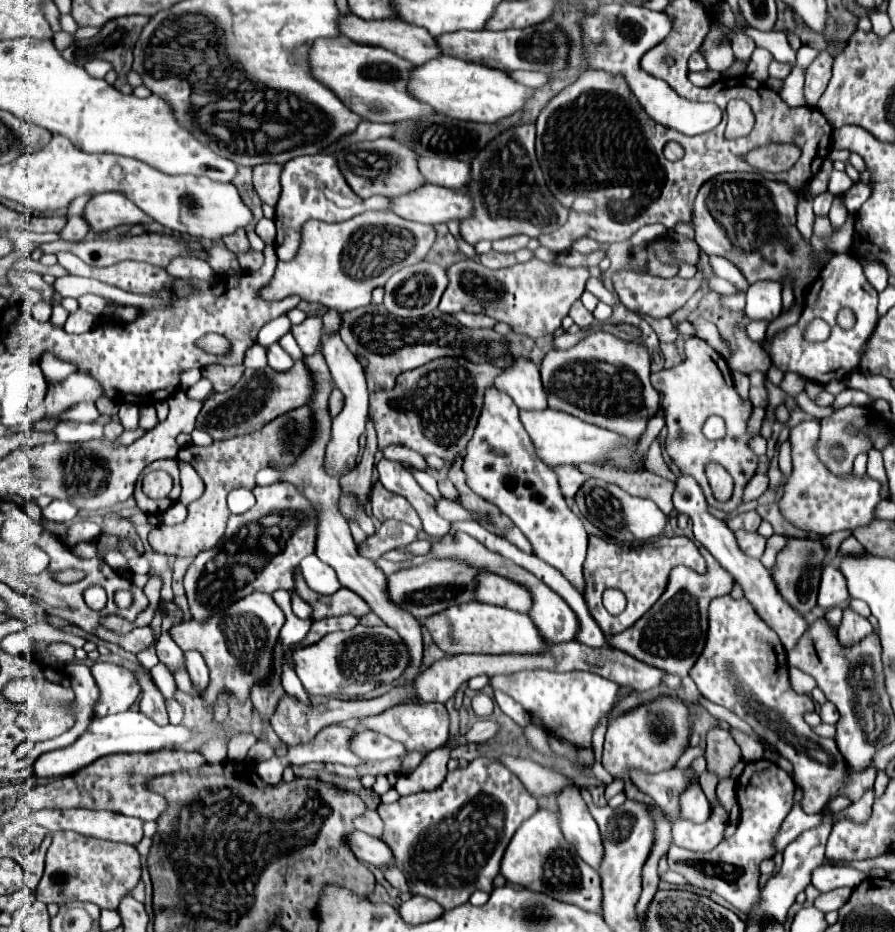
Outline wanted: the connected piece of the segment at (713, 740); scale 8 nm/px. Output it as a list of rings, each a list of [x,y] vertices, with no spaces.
[[[709,730],[707,734],[707,770],[717,778],[731,778],[733,768],[741,760],[741,750],[727,730]]]

